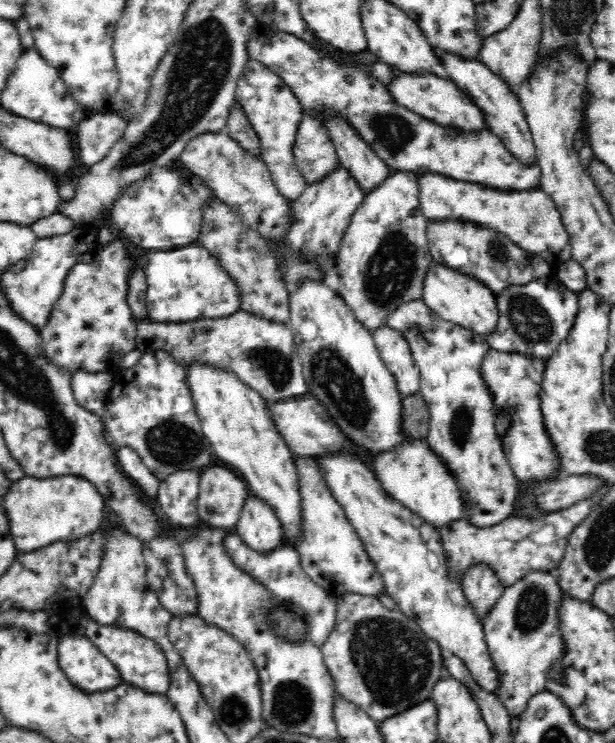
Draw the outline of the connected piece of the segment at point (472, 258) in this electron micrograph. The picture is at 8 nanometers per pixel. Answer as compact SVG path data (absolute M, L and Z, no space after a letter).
M462 221L427 223L427 241L434 263L478 279L495 295L512 285L525 285L554 275L555 267L540 255L529 253L508 237L474 223Z

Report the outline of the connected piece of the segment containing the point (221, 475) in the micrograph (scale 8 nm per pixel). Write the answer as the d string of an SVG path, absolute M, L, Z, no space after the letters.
M212 466L200 470L200 492L197 515L201 524L232 532L241 517L250 492L238 474Z

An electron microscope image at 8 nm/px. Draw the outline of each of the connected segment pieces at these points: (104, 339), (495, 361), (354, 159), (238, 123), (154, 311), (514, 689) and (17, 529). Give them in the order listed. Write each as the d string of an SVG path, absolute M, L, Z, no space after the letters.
M118 240L102 248L93 247L84 257L78 256L64 278L62 294L54 304L48 322L39 328L40 342L51 366L60 367L72 376L82 370L89 374L116 373L123 358L135 349L136 322L127 301L128 262L126 248Z
M490 349L484 356L481 374L495 404L495 416L511 414L511 422L501 439L510 468L518 481L557 481L558 455L541 414L540 392L543 386L545 362L523 354L509 354Z
M334 115L322 123L336 147L341 166L348 169L358 187L364 191L364 196L389 177L391 168L358 137L358 133L342 117Z
M238 103L231 108L224 132L227 132L233 140L236 140L242 149L252 153L254 157L262 159L262 148L258 135L248 122L246 113L240 109Z
M184 245L178 250L146 254L146 311L157 323L214 319L240 311L240 293L234 279L224 271L216 257L200 245Z
M534 571L517 580L512 586L506 587L483 622L486 646L498 671L498 688L493 693L502 701L508 714L518 720L528 708L532 696L547 690L548 670L564 656L564 643L560 637L558 620L558 602L562 598L560 590L561 586L553 573L546 575Z
M74 475L16 480L2 496L2 504L10 520L12 540L20 552L32 552L58 541L79 541L96 532L104 520L104 497L92 482Z

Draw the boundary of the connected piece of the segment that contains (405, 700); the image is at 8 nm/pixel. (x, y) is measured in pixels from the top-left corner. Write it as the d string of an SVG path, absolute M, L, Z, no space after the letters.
M346 593L336 596L336 601L336 626L321 646L324 664L332 675L335 692L353 702L378 723L426 699L432 699L431 692L436 683L448 676L439 644L428 638L415 620L409 619L400 610L386 608L378 597Z

